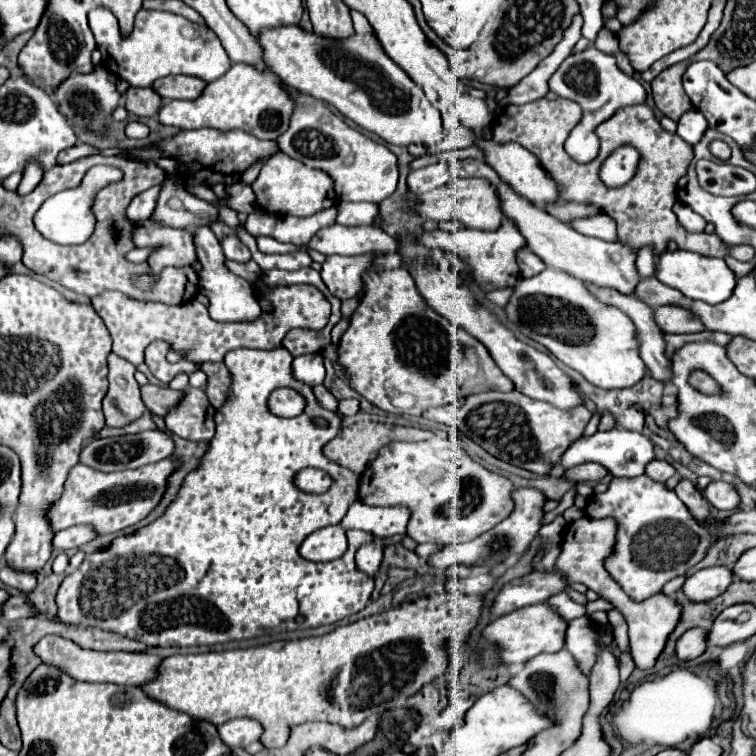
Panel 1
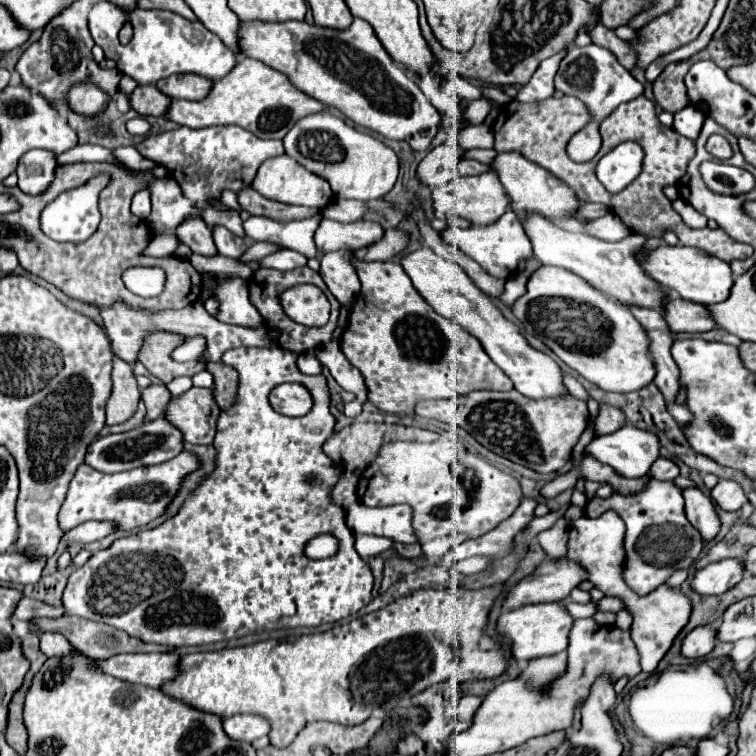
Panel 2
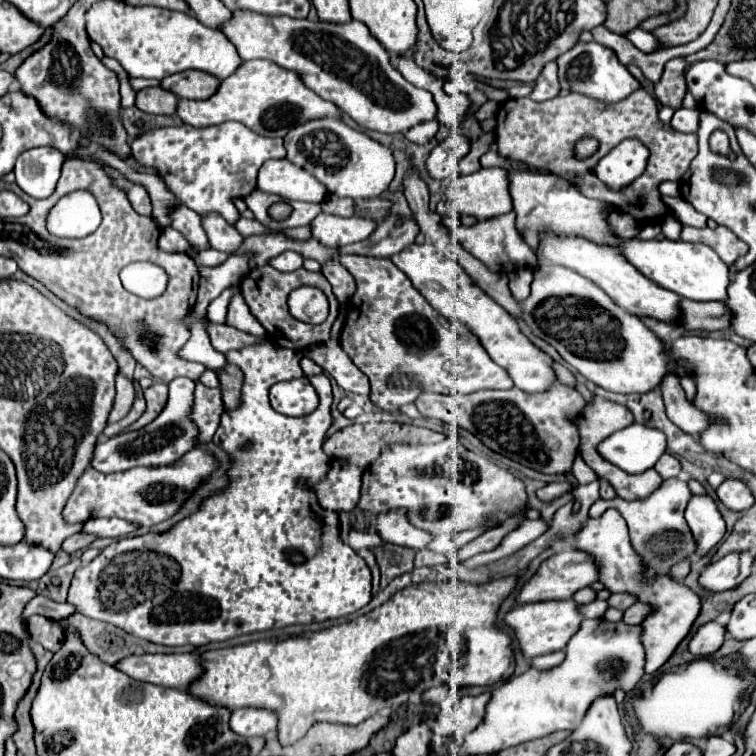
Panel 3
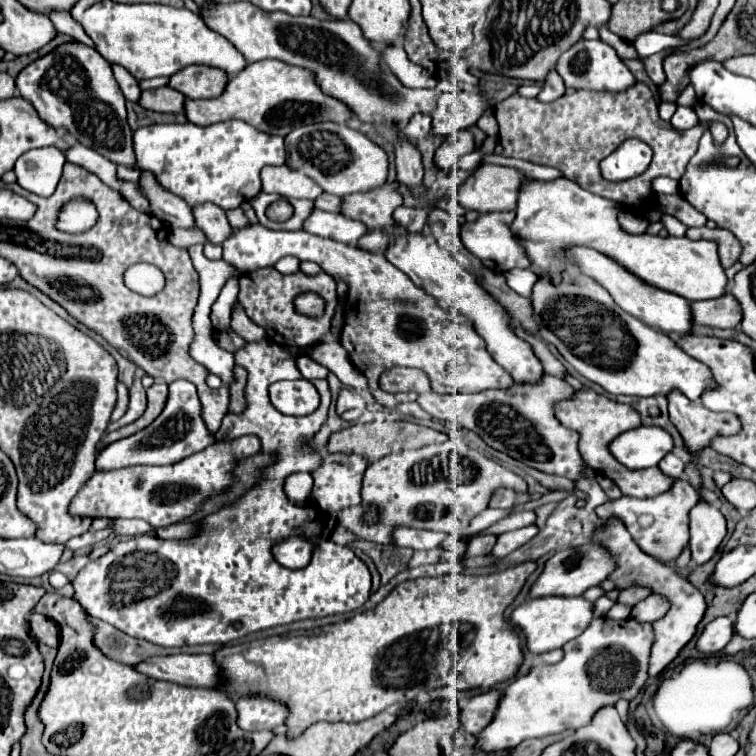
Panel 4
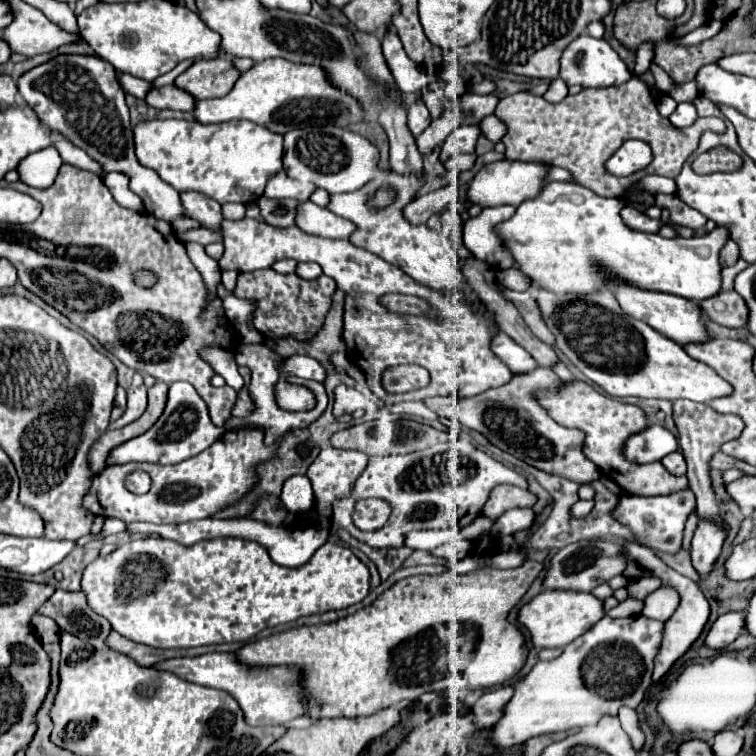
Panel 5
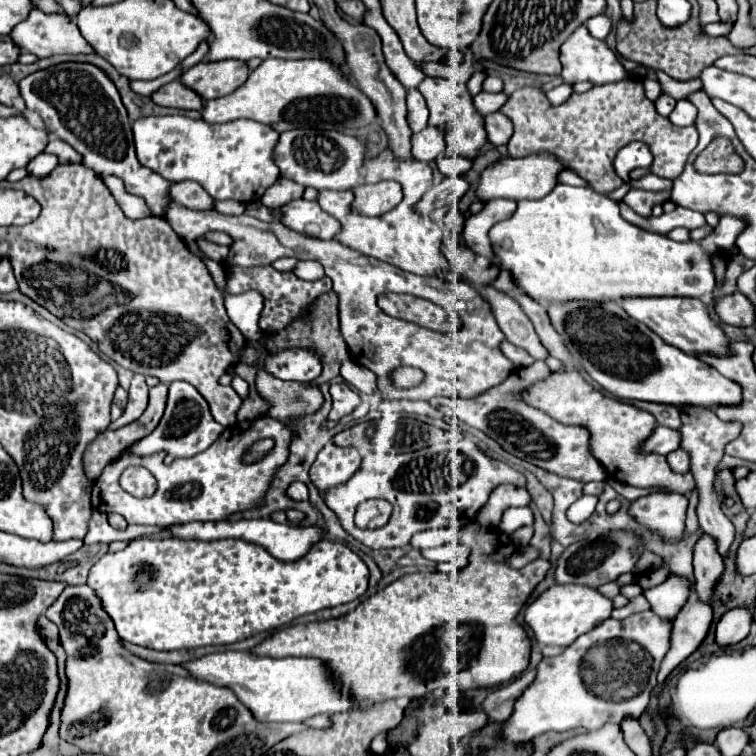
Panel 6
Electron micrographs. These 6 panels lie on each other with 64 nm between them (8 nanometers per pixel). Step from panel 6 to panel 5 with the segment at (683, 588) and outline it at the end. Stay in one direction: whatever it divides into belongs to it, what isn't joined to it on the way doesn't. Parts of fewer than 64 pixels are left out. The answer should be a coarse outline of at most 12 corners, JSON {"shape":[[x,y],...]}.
{"shape":[[660,586],[644,600],[642,614],[666,622],[678,608],[680,594]]}

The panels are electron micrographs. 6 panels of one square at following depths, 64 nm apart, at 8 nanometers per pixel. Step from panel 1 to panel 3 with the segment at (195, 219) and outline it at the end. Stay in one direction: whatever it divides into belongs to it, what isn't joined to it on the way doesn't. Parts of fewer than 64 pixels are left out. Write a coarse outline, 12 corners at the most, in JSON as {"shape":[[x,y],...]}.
{"shape":[[98,148],[96,156],[142,184],[154,204],[152,218],[168,228],[180,200],[156,174],[140,174],[126,160]]}

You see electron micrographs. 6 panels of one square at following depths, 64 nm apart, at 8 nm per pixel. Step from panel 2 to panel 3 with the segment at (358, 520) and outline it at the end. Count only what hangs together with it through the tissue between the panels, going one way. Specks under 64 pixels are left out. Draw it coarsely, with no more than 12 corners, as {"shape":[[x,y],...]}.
{"shape":[[402,510],[370,522],[384,542],[422,550],[432,534],[414,528]]}

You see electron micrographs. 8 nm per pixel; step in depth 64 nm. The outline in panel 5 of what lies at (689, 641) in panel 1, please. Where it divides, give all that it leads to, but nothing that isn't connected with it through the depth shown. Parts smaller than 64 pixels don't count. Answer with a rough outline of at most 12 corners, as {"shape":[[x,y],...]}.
{"shape":[[742,612],[722,614],[706,646],[722,650],[744,632]]}

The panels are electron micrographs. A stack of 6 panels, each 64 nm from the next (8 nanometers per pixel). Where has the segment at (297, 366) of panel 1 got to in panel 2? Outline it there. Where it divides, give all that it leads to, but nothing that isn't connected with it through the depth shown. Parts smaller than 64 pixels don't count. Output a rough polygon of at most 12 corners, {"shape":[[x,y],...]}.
{"shape":[[300,354],[304,374],[320,374],[322,364],[312,354]]}

